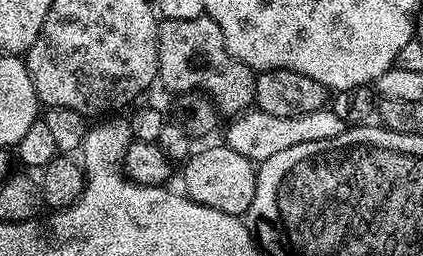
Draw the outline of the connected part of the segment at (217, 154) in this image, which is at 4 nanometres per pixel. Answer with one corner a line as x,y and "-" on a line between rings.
219,142
216,148
203,148
198,152
199,149
188,156
182,165
182,191
187,199
201,206
209,206
213,210
221,210
221,214
246,217
249,206
253,206
256,165
223,142

